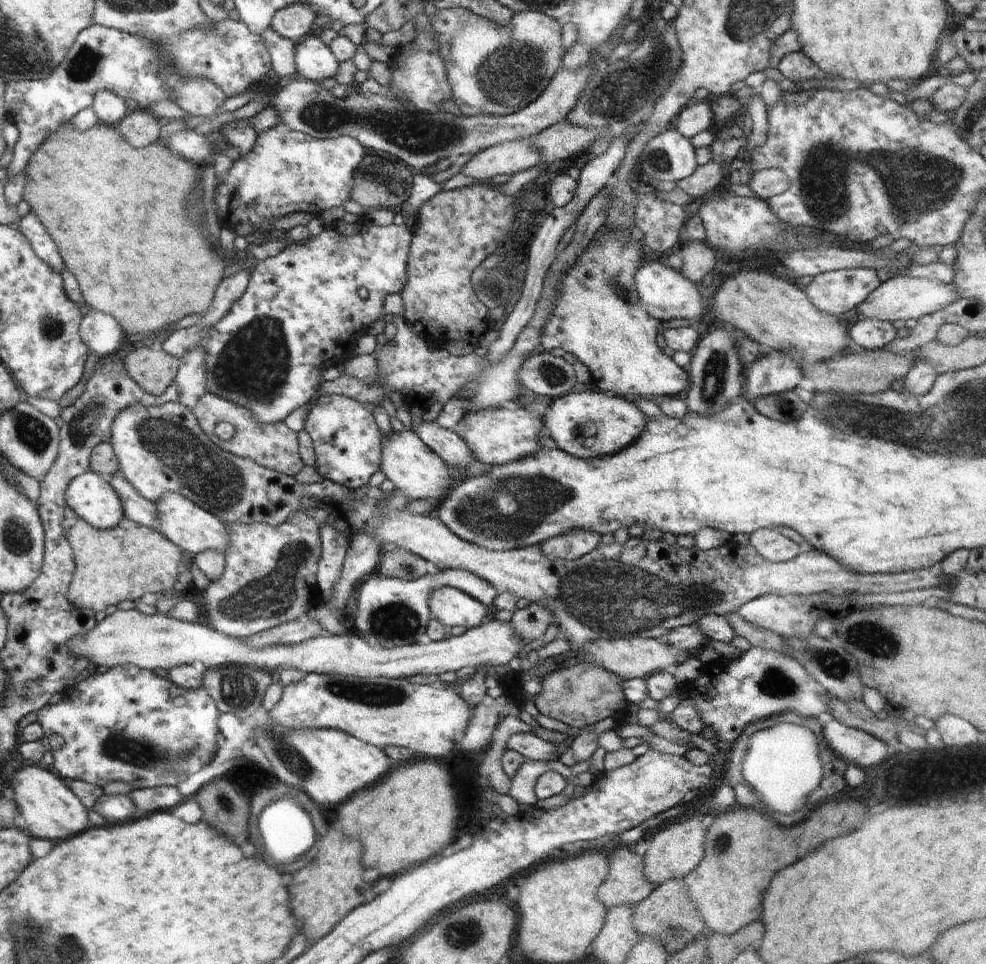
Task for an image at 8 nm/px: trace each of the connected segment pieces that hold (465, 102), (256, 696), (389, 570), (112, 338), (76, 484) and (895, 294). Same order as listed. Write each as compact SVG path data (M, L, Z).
M446 8L427 16L434 34L438 36L438 54L446 66L446 78L452 89L452 99L464 116L484 115L504 116L518 112L534 102L546 90L555 71L562 65L564 46L562 45L562 25L538 11L514 13L508 26L498 26L494 22L466 8Z
M228 664L216 668L208 668L202 680L203 688L208 696L216 702L222 713L232 713L243 719L250 716L254 706L263 704L263 696L269 684L272 684L272 673L264 672L260 668L242 666L242 664Z
M398 547L383 549L377 573L384 577L413 581L430 574L437 567L427 560Z
M92 307L80 323L80 333L88 350L101 361L110 360L110 354L114 354L122 342L120 324L111 314L94 310Z
M90 470L68 484L65 501L78 518L100 530L118 526L126 516L115 485L110 479Z
M906 273L894 274L893 278L889 278L885 282L881 282L880 286L868 295L856 306L858 320L887 320L894 322L896 320L908 320L912 318L919 320L932 312L946 308L948 304L952 304L957 299L956 290L950 284L944 282L936 282L930 278L912 278Z

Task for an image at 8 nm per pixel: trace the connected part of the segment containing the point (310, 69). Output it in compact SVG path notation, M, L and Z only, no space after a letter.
M318 32L308 34L295 44L294 62L296 72L314 82L334 78L340 66L330 47L318 36Z

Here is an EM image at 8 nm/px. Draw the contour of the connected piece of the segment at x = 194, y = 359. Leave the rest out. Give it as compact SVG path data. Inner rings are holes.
M200 348L179 359L179 369L173 383L180 396L201 397L206 392L206 358Z

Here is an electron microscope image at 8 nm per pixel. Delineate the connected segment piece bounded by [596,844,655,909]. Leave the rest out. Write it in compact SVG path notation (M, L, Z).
M630 844L618 848L609 858L608 876L596 890L596 898L606 906L606 909L620 904L635 905L644 900L653 890L655 885L646 880L644 876L644 856L631 850Z

